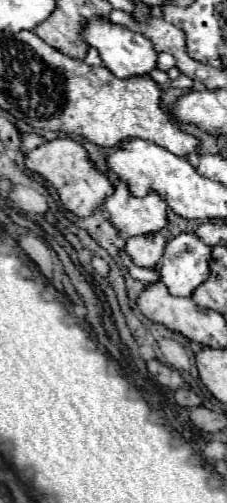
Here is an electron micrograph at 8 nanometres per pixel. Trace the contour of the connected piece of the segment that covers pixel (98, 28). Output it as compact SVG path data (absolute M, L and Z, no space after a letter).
M99 17L99 19L89 19L83 25L81 31L83 41L89 47L95 47L105 63L107 69L111 69L117 77L131 77L131 75L147 75L151 69L155 69L157 65L157 53L151 45L151 41L139 33L133 33L131 29L127 29L125 25L113 23L107 17Z

